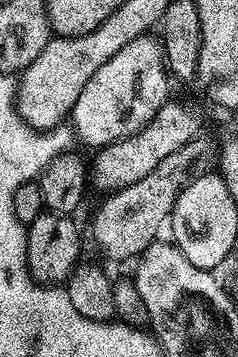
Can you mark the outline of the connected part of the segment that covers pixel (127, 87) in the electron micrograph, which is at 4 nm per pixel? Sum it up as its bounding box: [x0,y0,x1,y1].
[72,33,172,149]

